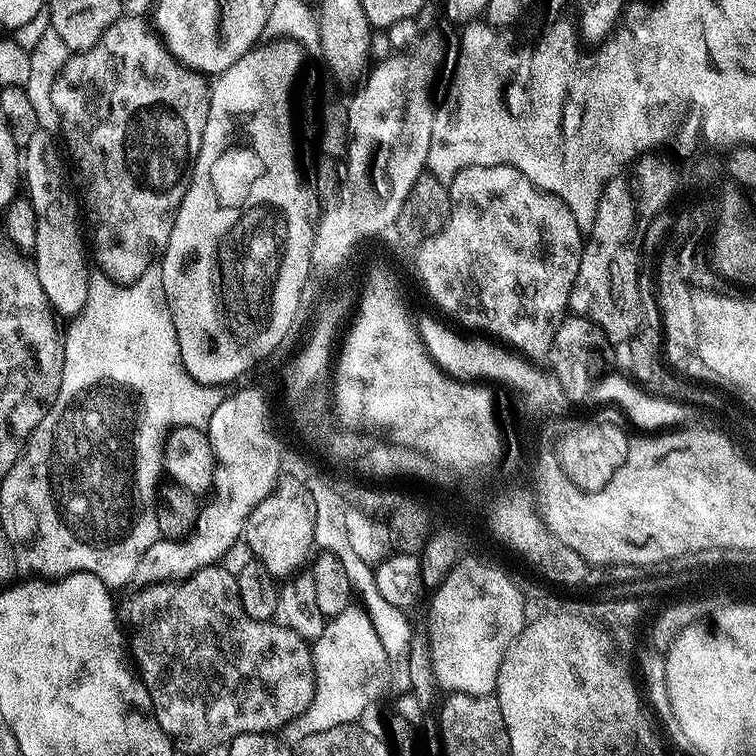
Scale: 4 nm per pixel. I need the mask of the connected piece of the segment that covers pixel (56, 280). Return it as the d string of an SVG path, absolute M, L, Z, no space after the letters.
M36 128L30 142L23 149L22 180L24 184L28 183L26 195L34 206L36 215L34 263L38 282L42 282L42 290L46 290L46 298L52 303L57 317L71 318L79 314L84 305L90 264L86 259L86 240L78 219L78 204L77 201L76 204L72 201L72 192L64 181L64 164L60 161L61 149L52 145L52 136L46 128Z

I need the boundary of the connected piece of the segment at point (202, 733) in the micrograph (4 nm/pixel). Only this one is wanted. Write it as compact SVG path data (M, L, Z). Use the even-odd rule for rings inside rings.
M224 566L203 568L182 581L144 586L139 591L140 593L133 598L132 605L128 608L128 616L132 619L130 656L134 664L134 659L136 659L135 667L138 669L138 676L144 689L152 699L156 721L162 726L164 733L172 739L177 749L185 748L188 752L208 752L211 748L223 749L234 738L238 738L238 734L254 734L255 732L272 734L277 731L275 728L283 729L312 704L312 696L315 694L315 678L309 645L288 628L277 626L269 621L255 621L254 618L250 618L243 610L237 577L231 571L228 573Z

